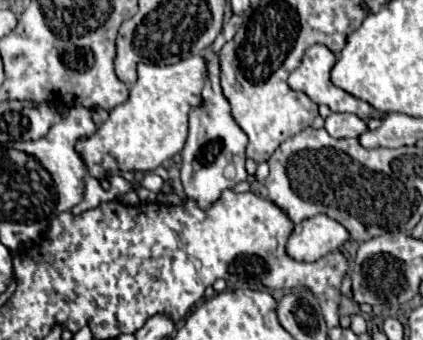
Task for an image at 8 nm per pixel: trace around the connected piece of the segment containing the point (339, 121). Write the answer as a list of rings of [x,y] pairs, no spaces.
[[[330,114],[324,128],[334,138],[358,138],[368,130],[368,124],[356,114]]]

